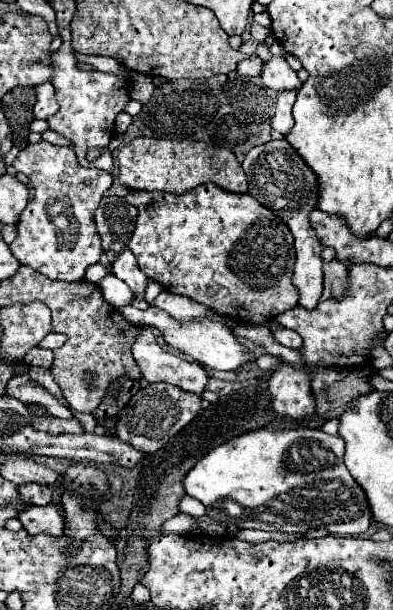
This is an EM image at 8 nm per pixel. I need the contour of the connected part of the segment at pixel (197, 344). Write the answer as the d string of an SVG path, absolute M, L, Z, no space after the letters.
M150 305L146 310L125 306L120 310L120 313L132 325L152 325L152 327L160 329L162 335L164 335L164 339L166 339L166 343L170 343L176 349L188 353L192 359L200 361L202 365L206 365L210 369L234 371L234 369L240 369L244 365L248 365L254 359L254 353L248 351L248 347L240 345L238 337L230 331L230 327L226 327L222 323L214 323L214 321L208 321L208 319L194 321L194 323L188 323L188 325L174 323L174 319L170 319L170 315L164 315L164 311L158 309L158 307L154 307L154 305Z

